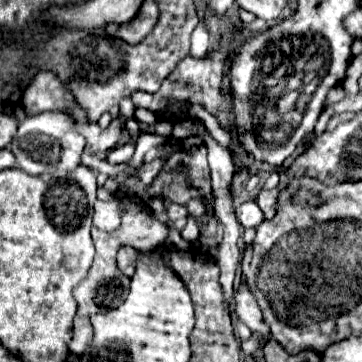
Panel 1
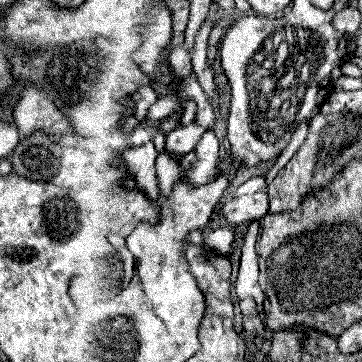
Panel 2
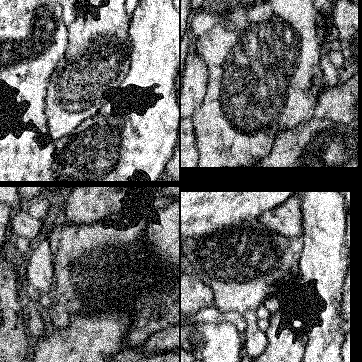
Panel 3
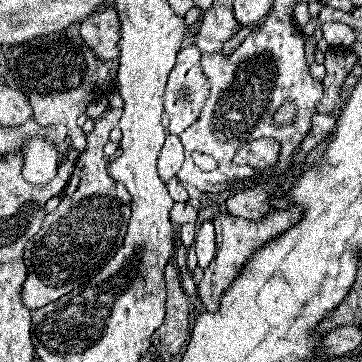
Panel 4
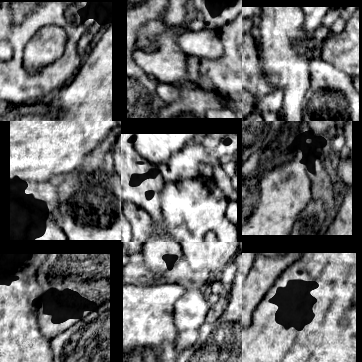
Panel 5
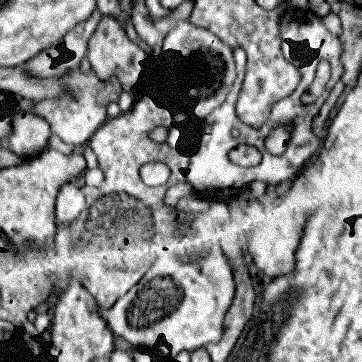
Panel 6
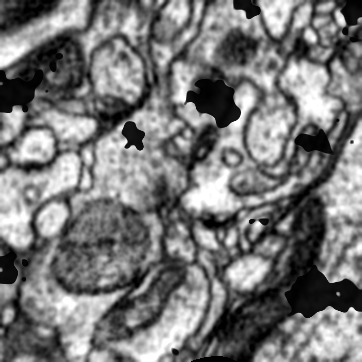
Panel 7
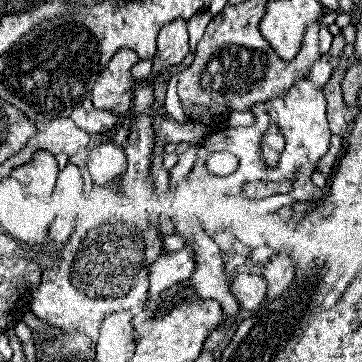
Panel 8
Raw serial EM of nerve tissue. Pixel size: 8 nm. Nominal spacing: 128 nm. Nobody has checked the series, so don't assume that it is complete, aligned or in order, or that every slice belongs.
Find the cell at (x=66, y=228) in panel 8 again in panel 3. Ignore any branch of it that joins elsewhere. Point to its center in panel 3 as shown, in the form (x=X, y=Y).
(x=217, y=345)

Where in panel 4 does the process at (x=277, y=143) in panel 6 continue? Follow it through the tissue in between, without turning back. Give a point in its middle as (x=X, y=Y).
(x=260, y=155)

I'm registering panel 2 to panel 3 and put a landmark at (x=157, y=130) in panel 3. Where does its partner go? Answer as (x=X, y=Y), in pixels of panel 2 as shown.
(x=185, y=316)

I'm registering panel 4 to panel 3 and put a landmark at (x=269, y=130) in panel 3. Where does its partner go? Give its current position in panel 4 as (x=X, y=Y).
(x=250, y=145)

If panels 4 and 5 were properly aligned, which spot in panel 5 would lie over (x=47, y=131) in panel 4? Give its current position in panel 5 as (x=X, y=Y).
(x=197, y=263)

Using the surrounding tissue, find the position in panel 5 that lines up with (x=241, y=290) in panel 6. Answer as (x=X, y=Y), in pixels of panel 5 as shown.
(x=318, y=193)

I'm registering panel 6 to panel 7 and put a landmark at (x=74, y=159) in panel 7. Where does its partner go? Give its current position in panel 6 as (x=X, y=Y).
(x=75, y=155)

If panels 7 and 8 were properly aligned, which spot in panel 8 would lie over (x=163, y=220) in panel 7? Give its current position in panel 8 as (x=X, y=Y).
(x=171, y=230)

